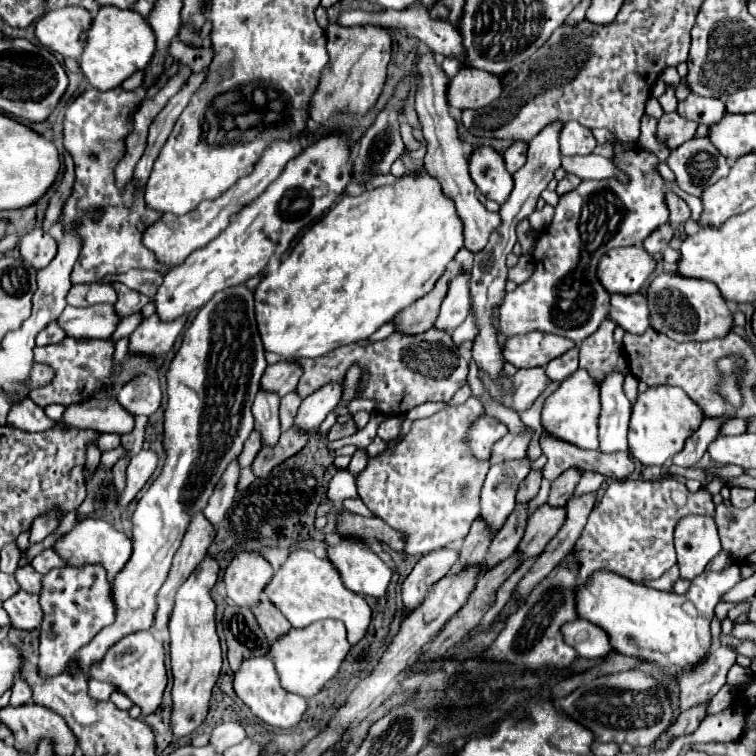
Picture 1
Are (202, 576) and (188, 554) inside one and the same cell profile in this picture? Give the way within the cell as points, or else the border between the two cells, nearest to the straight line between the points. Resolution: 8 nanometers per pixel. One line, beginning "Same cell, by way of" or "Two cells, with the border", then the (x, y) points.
Two cells, with the border (168, 628), (178, 590), (182, 587), (182, 584), (186, 583), (190, 574), (200, 565), (203, 557), (206, 557), (207, 553), (210, 552)

